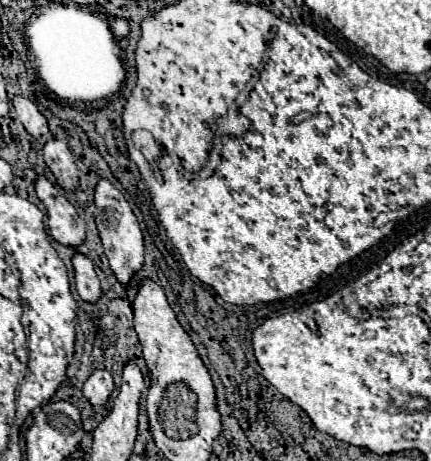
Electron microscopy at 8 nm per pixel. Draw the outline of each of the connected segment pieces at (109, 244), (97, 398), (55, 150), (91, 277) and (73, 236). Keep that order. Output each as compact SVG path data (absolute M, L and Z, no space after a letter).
M99 179L97 187L95 187L95 223L103 241L103 249L105 255L109 259L109 265L117 277L117 281L123 287L129 287L131 277L143 267L143 257L145 257L145 249L143 249L143 233L139 229L139 221L133 215L129 203L125 201L123 193L119 189L115 189L107 179Z
M95 371L83 385L83 395L93 407L103 407L113 393L113 377L107 371Z
M47 141L45 149L43 149L43 159L47 163L47 167L51 169L51 173L57 179L57 185L65 191L77 191L79 187L79 177L77 177L77 165L75 165L75 157L69 151L69 147L59 141Z
M77 253L73 257L73 267L75 267L75 287L77 287L79 297L83 301L95 303L101 297L101 285L99 285L99 277L93 269L91 259Z
M45 177L37 179L37 197L47 209L49 235L67 247L77 247L85 241L85 221L75 207L59 193L59 189Z

